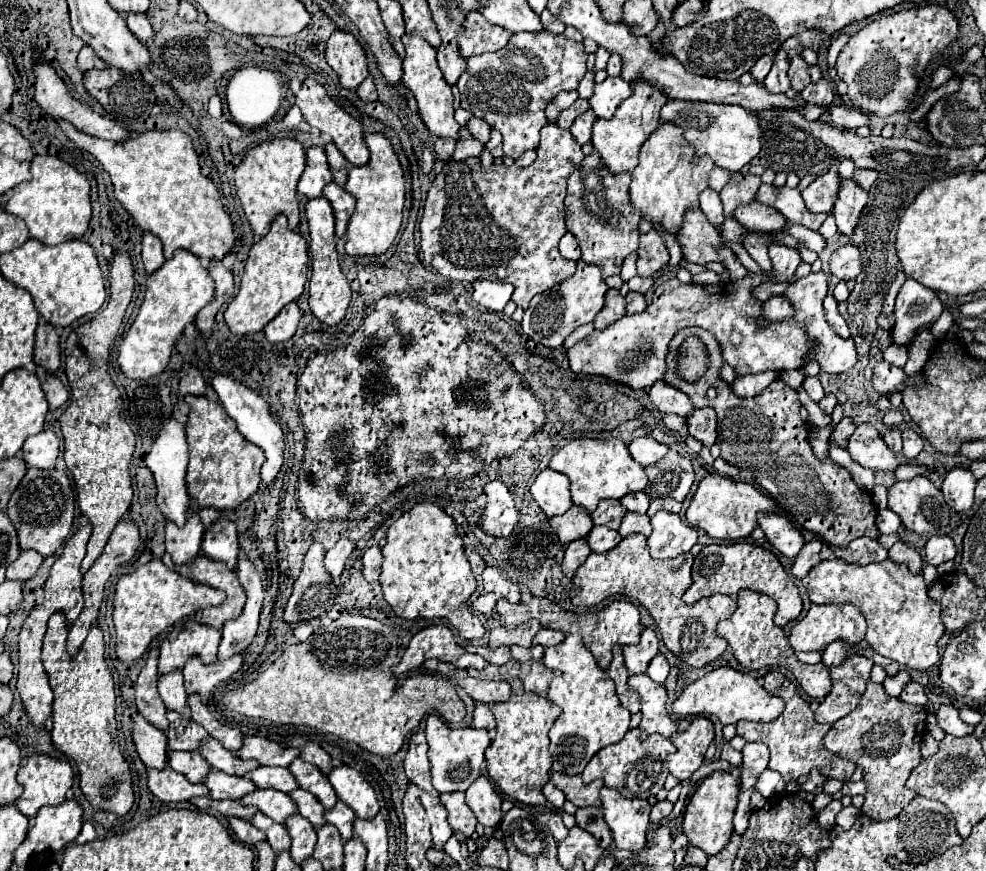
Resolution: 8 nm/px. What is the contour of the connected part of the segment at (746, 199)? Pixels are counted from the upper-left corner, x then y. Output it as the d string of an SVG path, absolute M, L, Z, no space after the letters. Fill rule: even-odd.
M730 174L728 184L720 190L720 200L724 204L724 214L732 218L732 210L740 204L750 204L754 200L754 194L758 186L762 184L760 176L754 174Z

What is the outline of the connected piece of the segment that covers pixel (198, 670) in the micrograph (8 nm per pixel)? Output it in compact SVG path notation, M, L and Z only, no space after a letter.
M242 654L238 656L230 656L226 660L216 660L212 664L202 664L202 660L198 660L198 656L192 656L186 666L182 668L184 672L184 686L188 694L200 694L200 698L204 702L208 702L210 692L214 690L216 682L220 680L228 680L234 672L238 672L242 668Z

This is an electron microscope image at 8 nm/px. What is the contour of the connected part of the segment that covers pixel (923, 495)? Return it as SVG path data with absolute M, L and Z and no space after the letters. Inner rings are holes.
M916 476L906 482L896 482L888 488L888 508L896 512L902 520L902 526L910 532L918 534L938 534L942 528L948 526L950 508L944 502L944 496L926 476Z

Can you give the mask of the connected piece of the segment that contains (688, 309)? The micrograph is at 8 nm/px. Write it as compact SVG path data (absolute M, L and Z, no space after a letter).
M784 244L770 246L770 260L772 270L766 272L766 276L774 284L788 284L782 296L786 296L794 308L794 316L790 320L766 320L764 328L758 326L758 318L764 318L762 302L756 300L752 293L765 279L756 273L750 272L743 280L718 284L682 284L678 278L670 278L656 286L652 302L642 314L626 314L606 330L594 330L584 340L576 342L566 352L572 372L604 376L634 390L646 390L664 376L668 344L678 330L688 326L700 326L708 330L718 340L724 354L722 358L736 370L736 374L798 370L812 360L816 360L822 372L828 374L850 370L856 364L854 340L834 336L832 328L824 320L822 302L828 294L826 274L820 270L818 274L810 272L808 276L796 280L794 272L800 264L800 254Z

